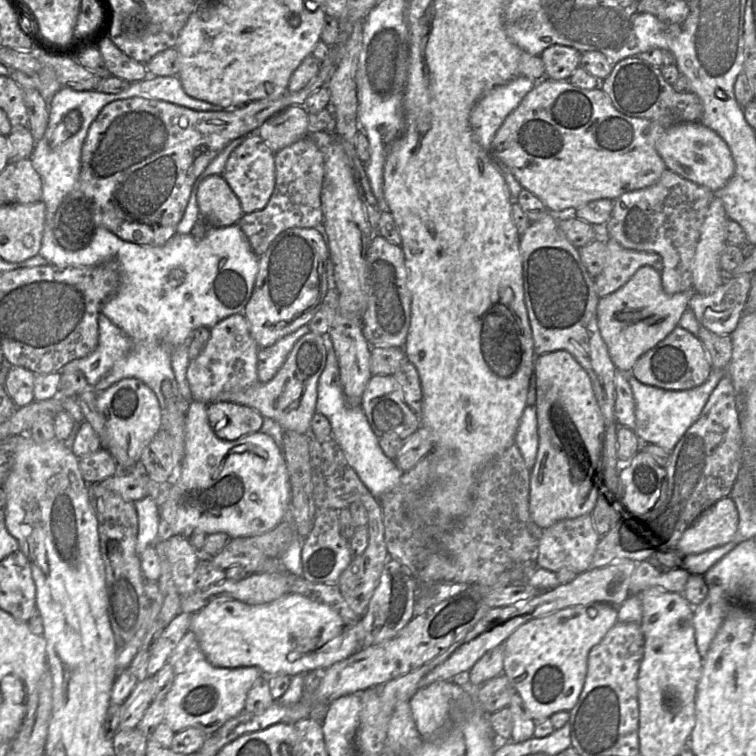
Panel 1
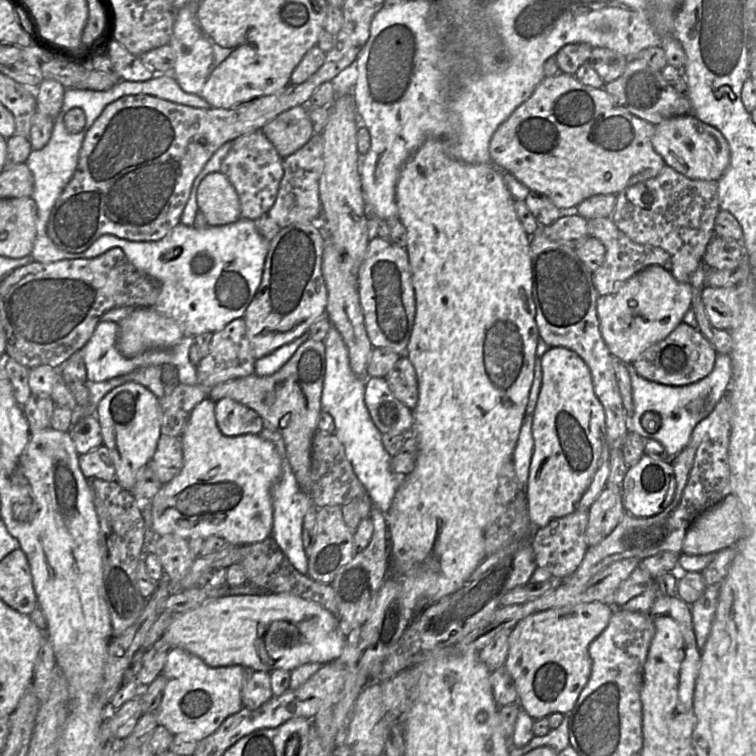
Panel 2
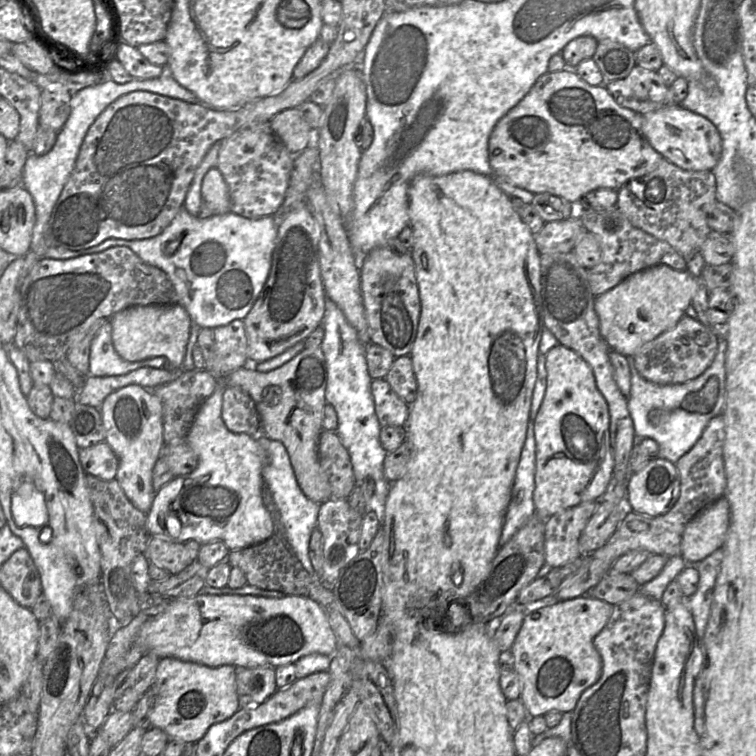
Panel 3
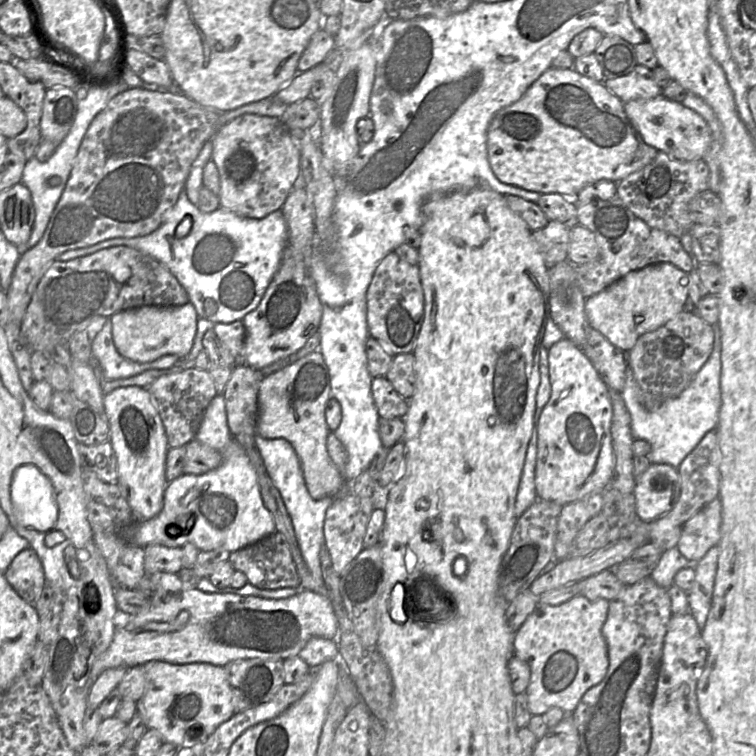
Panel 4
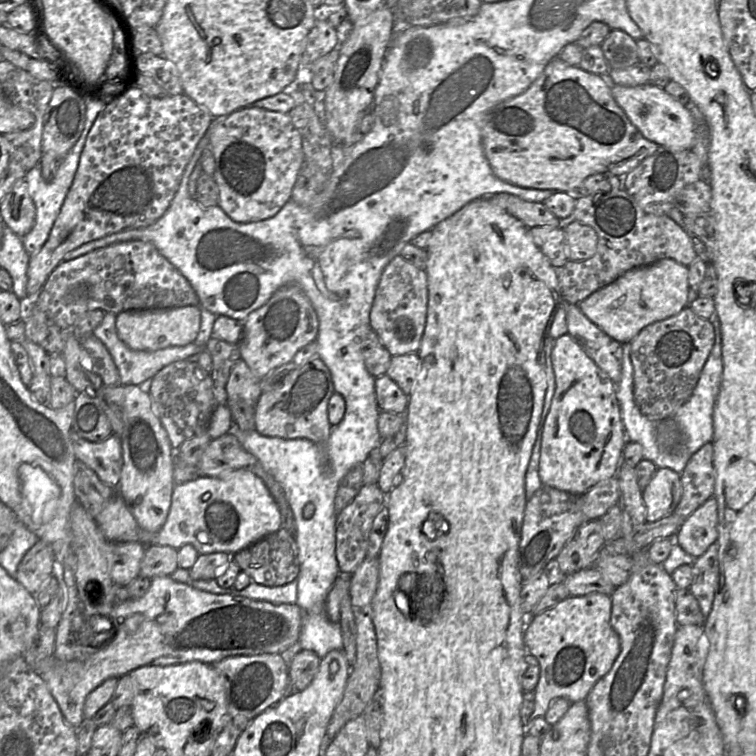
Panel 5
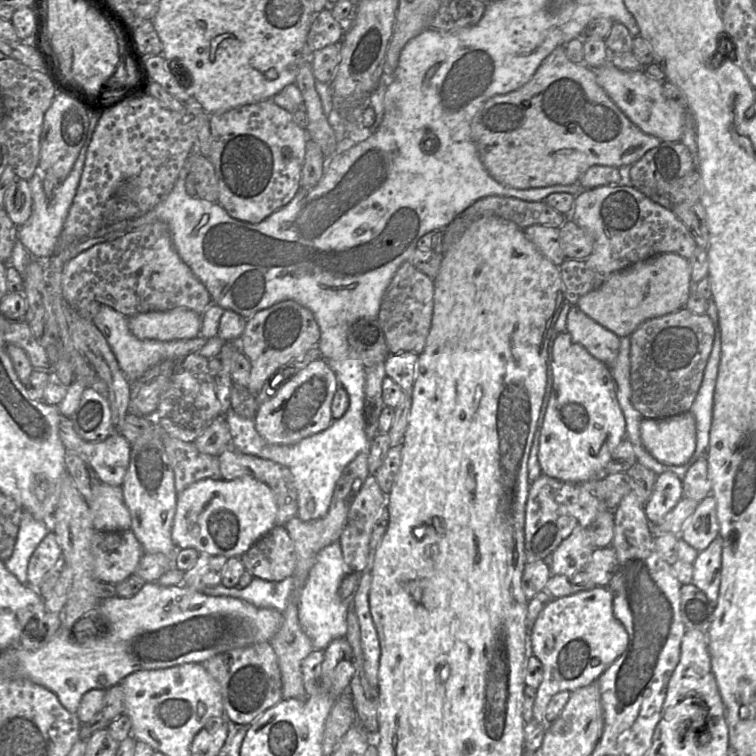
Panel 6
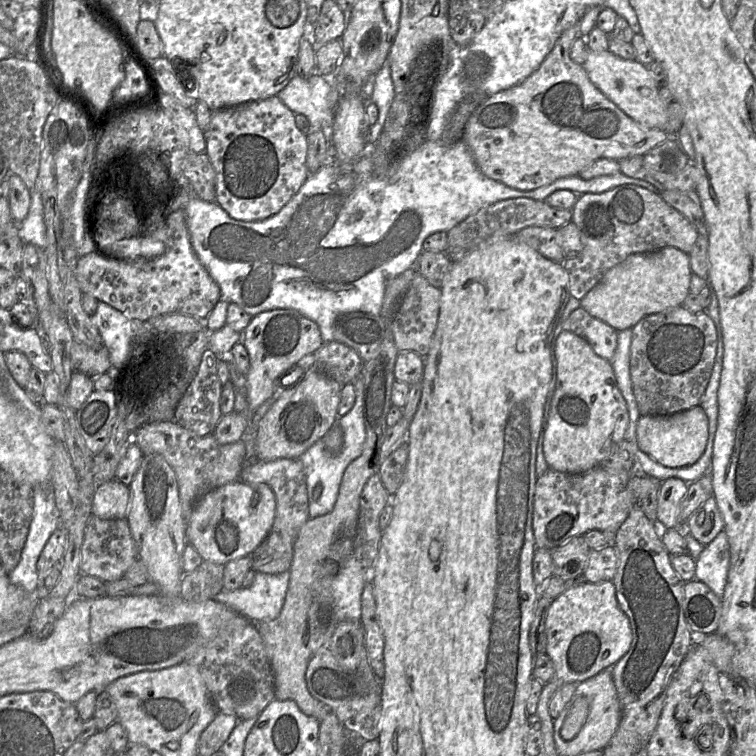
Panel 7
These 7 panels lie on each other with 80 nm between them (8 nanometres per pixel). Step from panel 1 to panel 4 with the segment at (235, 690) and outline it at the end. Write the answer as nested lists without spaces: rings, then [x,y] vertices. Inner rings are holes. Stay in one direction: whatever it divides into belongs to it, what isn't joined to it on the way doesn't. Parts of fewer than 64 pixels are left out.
[[[149,661],[143,666],[146,674],[146,688],[142,698],[137,701],[137,712],[147,729],[160,732],[164,742],[178,747],[188,743],[204,743],[218,726],[235,714],[225,667],[208,663],[171,664],[164,661]]]

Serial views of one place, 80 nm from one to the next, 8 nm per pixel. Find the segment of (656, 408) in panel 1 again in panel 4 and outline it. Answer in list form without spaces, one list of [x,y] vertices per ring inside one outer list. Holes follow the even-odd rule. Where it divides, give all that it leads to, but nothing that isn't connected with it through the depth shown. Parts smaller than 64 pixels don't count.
[[[718,323],[712,326],[714,345],[706,363],[678,397],[667,400],[655,411],[647,411],[640,404],[638,384],[633,369],[627,362],[629,352],[624,352],[626,379],[621,395],[631,417],[631,432],[634,439],[645,440],[651,446],[651,451],[645,456],[652,464],[669,464],[678,469],[704,435],[717,427],[721,407],[721,332]]]

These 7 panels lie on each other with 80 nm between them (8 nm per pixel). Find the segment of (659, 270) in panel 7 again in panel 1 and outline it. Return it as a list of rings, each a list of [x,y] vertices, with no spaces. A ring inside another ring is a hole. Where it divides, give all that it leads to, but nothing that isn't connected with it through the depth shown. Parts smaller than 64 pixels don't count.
[[[643,266],[624,286],[599,299],[597,317],[600,333],[618,371],[631,372],[643,354],[674,330],[688,308],[690,296],[691,291],[667,294],[662,287],[661,273],[650,266]]]

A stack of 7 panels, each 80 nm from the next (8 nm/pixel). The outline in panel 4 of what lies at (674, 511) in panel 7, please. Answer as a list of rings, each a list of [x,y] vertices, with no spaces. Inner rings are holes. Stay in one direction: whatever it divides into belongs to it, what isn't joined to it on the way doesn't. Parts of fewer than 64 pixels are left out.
[[[653,463],[639,477],[636,477],[634,497],[636,514],[644,521],[652,521],[667,514],[676,505],[680,496],[678,470],[669,464]]]

